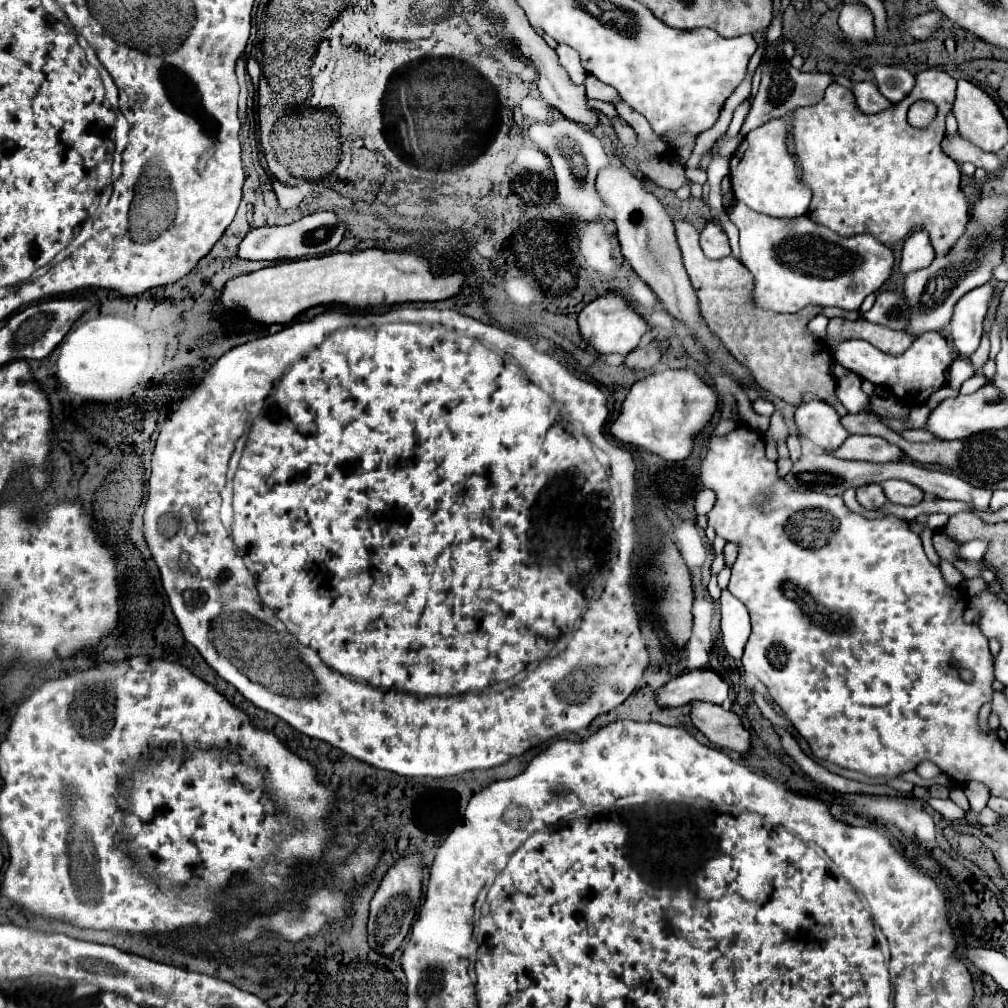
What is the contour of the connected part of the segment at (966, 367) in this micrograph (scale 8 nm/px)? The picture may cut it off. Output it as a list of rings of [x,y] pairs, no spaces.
[[[958,357],[952,365],[950,365],[950,369],[948,369],[948,385],[950,387],[954,387],[954,389],[960,389],[960,385],[968,379],[968,377],[972,377],[974,375],[974,367],[970,365],[970,361],[966,361],[966,359],[962,359],[962,357]]]

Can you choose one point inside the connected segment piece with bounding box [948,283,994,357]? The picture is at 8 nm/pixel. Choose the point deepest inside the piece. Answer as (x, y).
(965, 328)

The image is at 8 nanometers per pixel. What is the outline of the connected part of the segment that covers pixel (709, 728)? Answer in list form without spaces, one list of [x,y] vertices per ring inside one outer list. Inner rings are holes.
[[[696,701],[692,703],[692,723],[718,747],[736,753],[750,751],[750,733],[744,729],[740,717],[720,705]]]

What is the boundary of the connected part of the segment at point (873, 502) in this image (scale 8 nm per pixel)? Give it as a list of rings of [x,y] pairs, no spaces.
[[[872,483],[872,485],[858,487],[856,489],[856,499],[866,509],[876,509],[876,507],[880,507],[880,505],[886,503],[886,495],[884,495],[880,483]]]

